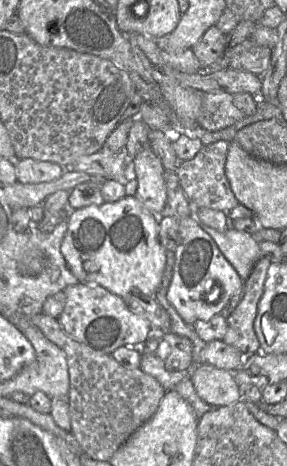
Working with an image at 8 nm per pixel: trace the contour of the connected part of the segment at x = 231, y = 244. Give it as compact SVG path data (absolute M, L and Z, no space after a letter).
M198 218L196 221L212 237L222 254L235 268L240 278L245 281L258 259L262 257L259 240L245 232L235 229L217 231L200 222Z

